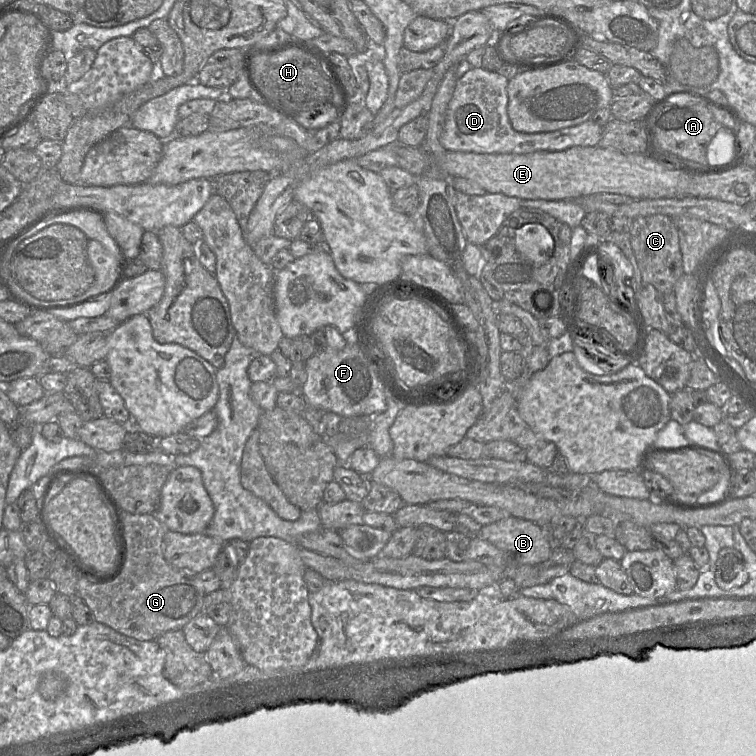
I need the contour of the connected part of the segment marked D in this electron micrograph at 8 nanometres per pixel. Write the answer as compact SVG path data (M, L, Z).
M481 67L470 69L457 80L441 135L441 144L447 151L529 154L537 151L558 152L572 147L598 146L603 127L591 119L552 132L524 133L514 130L507 112L508 82L504 75Z

